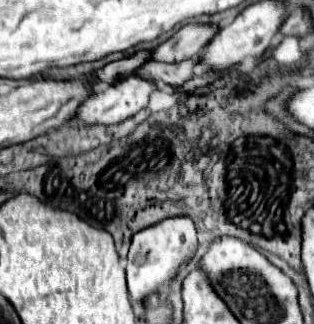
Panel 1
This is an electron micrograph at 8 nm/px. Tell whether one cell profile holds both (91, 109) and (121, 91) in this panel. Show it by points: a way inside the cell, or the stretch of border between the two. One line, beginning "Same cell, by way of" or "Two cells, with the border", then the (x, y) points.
Same cell, by way of (104, 99)

